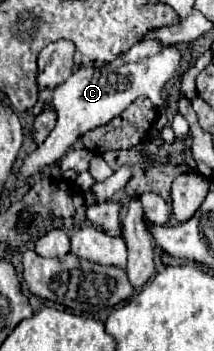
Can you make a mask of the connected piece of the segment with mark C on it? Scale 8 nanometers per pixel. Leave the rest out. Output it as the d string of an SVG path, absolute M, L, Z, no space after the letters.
M141 40L111 64L101 68L79 68L73 72L65 84L53 90L53 108L57 112L55 128L45 138L45 142L23 160L17 178L27 180L39 174L45 166L59 162L83 134L107 124L139 96L147 96L157 108L163 108L161 88L173 76L177 66L179 52L173 46L163 46L157 40Z

